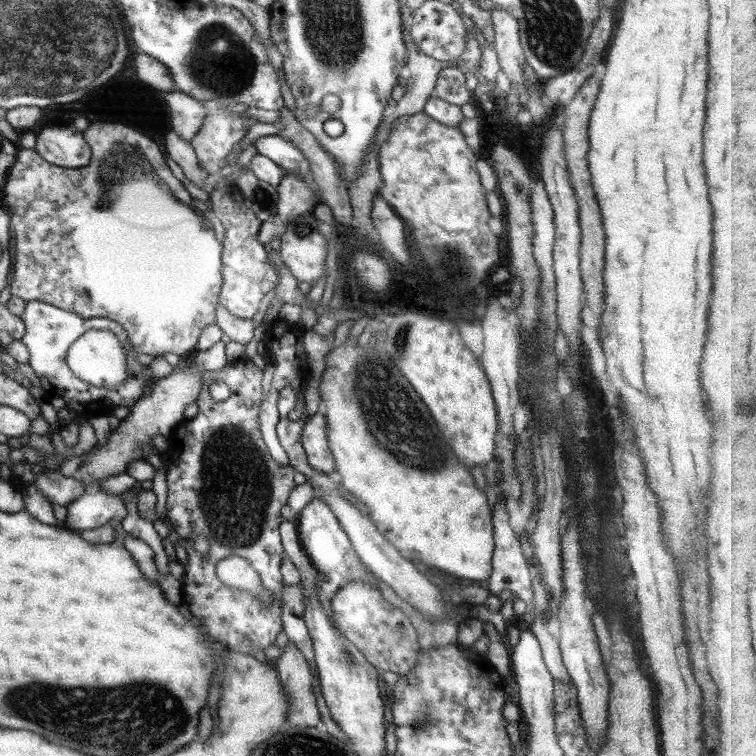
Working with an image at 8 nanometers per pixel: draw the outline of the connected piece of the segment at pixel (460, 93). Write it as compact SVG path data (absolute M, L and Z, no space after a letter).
M444 65L438 72L434 96L459 107L475 101L474 92L466 88L466 76L457 66Z

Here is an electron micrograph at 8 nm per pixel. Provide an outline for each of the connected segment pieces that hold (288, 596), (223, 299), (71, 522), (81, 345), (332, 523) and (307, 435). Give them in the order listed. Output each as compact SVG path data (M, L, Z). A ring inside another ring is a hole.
M284 584L284 593L280 605L283 608L282 620L283 630L286 632L289 641L294 643L302 655L306 657L310 672L315 670L315 650L313 649L312 639L310 638L308 627L304 616L304 603L302 603L302 588L300 585L290 586Z
M230 177L218 178L209 198L212 202L212 215L219 218L226 228L222 245L222 288L218 302L222 303L230 314L251 320L259 310L262 298L276 287L277 275L269 260L265 245L258 241L262 221L259 221L251 208L244 204L244 196L236 182Z
M100 485L88 486L77 500L67 506L66 528L79 533L104 526L113 518L127 518L128 510L119 496L106 494Z
M88 330L78 337L66 352L66 363L82 382L98 388L116 388L128 378L128 365L124 347L118 337L110 330Z
M318 497L314 499L297 515L297 529L300 542L313 566L320 573L321 577L328 572L340 572L344 580L364 581L370 585L378 586L378 578L369 577L370 573L362 560L358 558L356 550L352 548L352 542L332 510Z
M323 411L313 414L303 426L301 444L311 468L330 475L335 472L335 459L327 442L327 422Z

